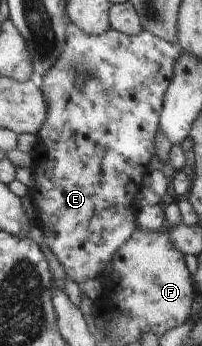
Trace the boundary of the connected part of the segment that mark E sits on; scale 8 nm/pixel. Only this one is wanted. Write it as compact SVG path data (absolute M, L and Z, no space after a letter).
M70 22L67 23L66 28L65 45L63 45L63 51L61 51L59 59L55 61L55 65L38 81L39 89L43 93L43 97L45 97L45 103L47 103L47 119L45 119L43 127L36 134L36 142L31 152L32 163L35 166L35 157L39 157L39 153L43 153L43 145L45 145L47 157L53 161L53 167L51 167L51 171L33 171L33 185L28 187L28 196L33 201L33 206L36 207L37 213L39 213L35 219L39 219L39 225L48 246L61 262L61 265L63 265L66 275L72 281L80 284L88 279L100 278L103 271L111 263L115 251L125 241L129 241L129 237L138 229L136 227L135 217L139 213L140 205L136 196L144 188L143 177L150 173L149 163L151 163L151 159L153 159L153 155L156 153L154 139L157 137L157 131L159 130L158 123L164 95L169 87L169 83L173 79L175 63L181 53L181 49L178 44L169 43L165 39L153 37L151 33L145 30L141 31L139 35L130 36L109 28L97 36L85 33L83 29L79 29L77 25L73 25Z

